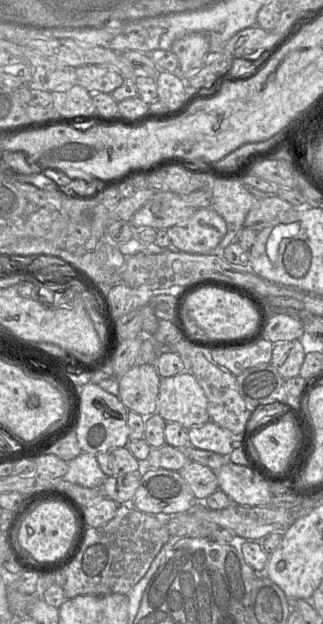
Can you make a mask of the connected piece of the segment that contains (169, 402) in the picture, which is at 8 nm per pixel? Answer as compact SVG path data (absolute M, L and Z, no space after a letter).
M190 371L161 377L157 413L166 422L177 422L186 429L210 421L207 398Z

